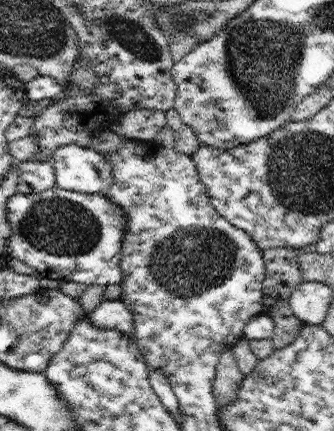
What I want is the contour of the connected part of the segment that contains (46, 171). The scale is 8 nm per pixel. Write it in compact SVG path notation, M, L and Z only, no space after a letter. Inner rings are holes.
M27 159L21 161L17 192L21 194L40 193L56 185L52 161Z

